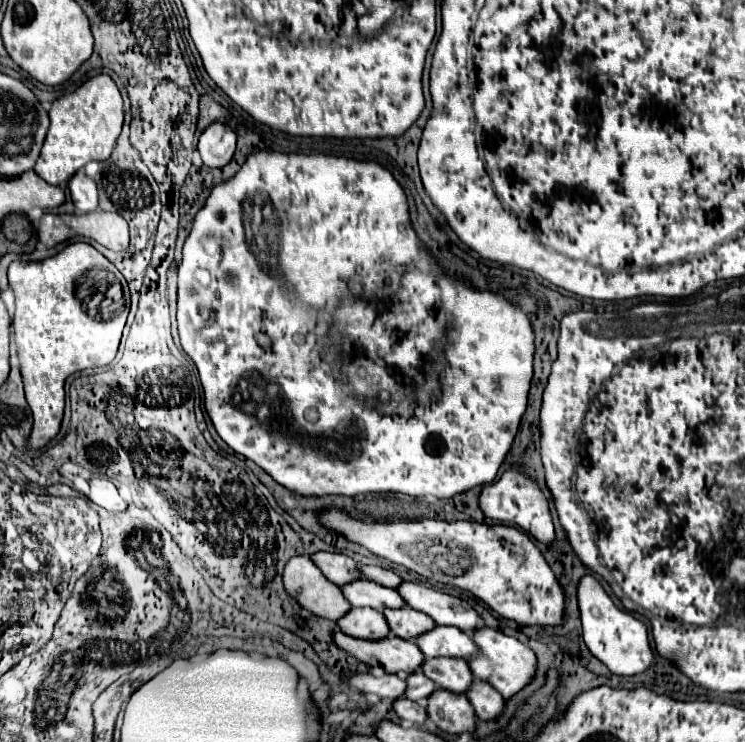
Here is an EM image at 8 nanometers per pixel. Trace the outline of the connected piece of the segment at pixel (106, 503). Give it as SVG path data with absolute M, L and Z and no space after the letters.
M95 479L89 481L89 493L87 493L89 501L93 501L95 505L107 509L107 511L125 511L127 503L121 499L119 491L115 489L115 485L111 481L103 481L99 479L99 483Z

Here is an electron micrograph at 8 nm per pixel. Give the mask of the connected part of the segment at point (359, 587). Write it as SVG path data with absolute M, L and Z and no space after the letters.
M357 579L353 583L343 585L341 589L353 607L371 607L377 611L405 607L405 601L401 599L401 595L395 589L381 587L367 579Z

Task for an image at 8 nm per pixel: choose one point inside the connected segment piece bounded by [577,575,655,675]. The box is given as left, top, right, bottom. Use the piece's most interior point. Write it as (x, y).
(620, 641)

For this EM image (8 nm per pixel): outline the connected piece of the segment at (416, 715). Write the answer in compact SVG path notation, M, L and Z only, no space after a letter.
M407 697L397 699L393 703L393 709L395 709L395 713L403 721L411 721L411 723L419 723L419 725L423 725L427 721L427 709L425 709L425 705L415 703L415 701L409 701Z

